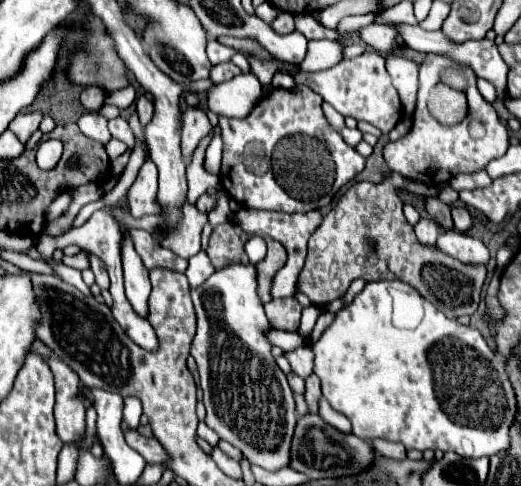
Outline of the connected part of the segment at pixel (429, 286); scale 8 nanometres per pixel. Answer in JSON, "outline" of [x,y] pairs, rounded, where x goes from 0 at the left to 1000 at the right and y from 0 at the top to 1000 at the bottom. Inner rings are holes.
{"outline":[[[754,358],[747,370],[735,370],[727,379],[685,374],[647,412],[647,420],[635,428],[635,436],[620,449],[620,461],[593,490],[593,519],[589,519],[585,547],[582,547],[582,556],[574,564],[574,576],[570,576],[574,601],[585,605],[597,617],[597,626],[605,626],[605,630],[631,626],[635,617],[662,605],[674,576],[697,572],[704,580],[716,580],[716,576],[770,576],[770,580],[781,580],[793,593],[800,593],[800,601],[812,613],[831,621],[839,634],[850,634],[850,646],[862,650],[862,654],[877,654],[877,650],[889,650],[889,646],[904,650],[904,646],[916,642],[919,621],[923,621],[923,593],[904,593],[904,547],[889,547],[885,539],[873,539],[869,531],[846,523],[839,510],[823,514],[823,510],[812,510],[800,498],[793,469],[781,461],[781,453],[774,444],[774,416],[770,416],[768,395],[775,389],[812,407],[841,401],[837,383],[820,383],[808,374],[785,374],[781,366],[770,366],[766,358]],[[670,473],[674,473],[674,481],[678,477],[689,481],[689,477],[701,473],[708,494],[697,498],[689,490],[670,490]]]}

